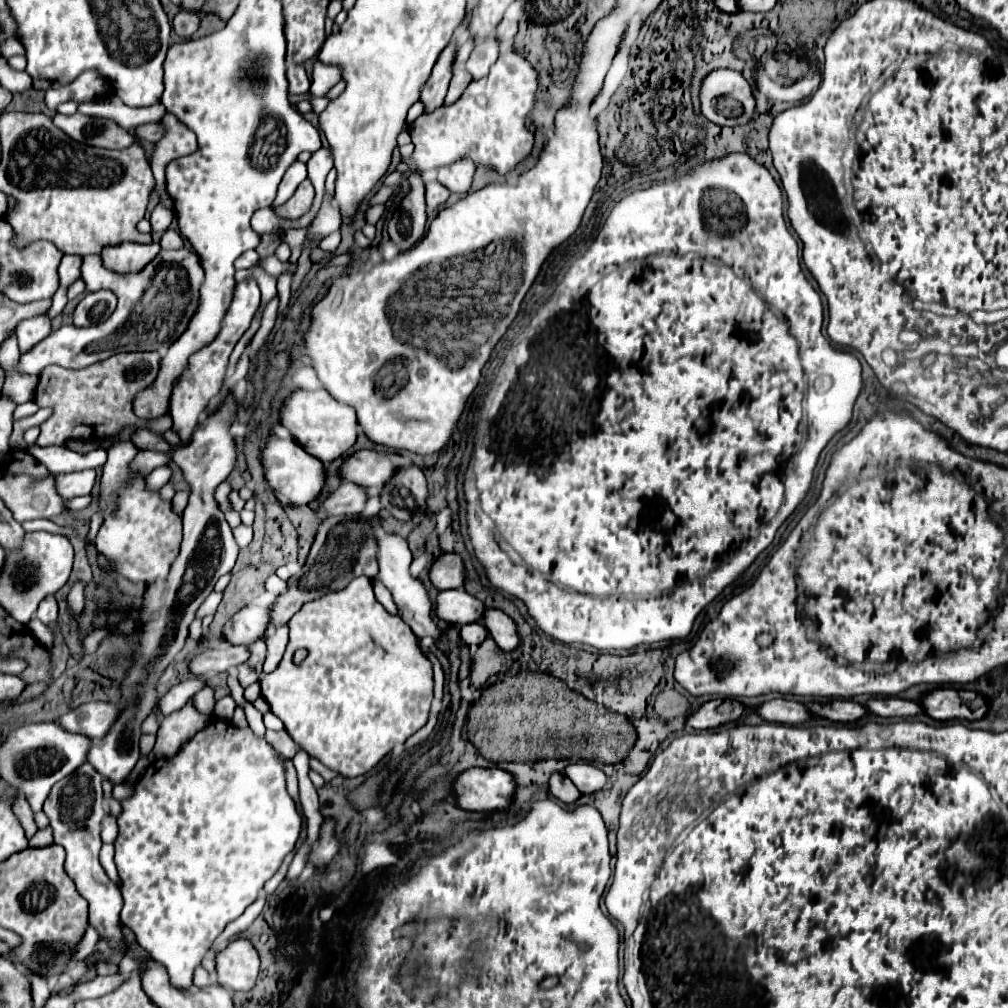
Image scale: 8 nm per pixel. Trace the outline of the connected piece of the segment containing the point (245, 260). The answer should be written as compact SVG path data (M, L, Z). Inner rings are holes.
M247 250L234 263L235 269L249 269L258 264L259 255L255 250Z

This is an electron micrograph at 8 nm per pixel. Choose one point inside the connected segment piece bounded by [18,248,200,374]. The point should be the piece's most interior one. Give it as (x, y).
(154, 306)

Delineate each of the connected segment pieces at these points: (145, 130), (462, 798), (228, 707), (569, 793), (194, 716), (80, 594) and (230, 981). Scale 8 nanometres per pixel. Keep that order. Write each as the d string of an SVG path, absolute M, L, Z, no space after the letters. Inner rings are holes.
M144 124L144 126L138 126L136 130L134 130L134 134L136 134L136 138L138 140L142 140L142 142L158 142L160 138L162 138L162 134L164 134L164 128L162 128L162 124Z
M470 768L454 782L454 794L464 810L508 810L516 794L516 778L500 768Z
M227 695L221 698L220 700L216 701L212 712L212 718L231 721L235 708L235 700L232 698L231 695Z
M552 774L550 778L550 792L564 804L574 804L580 798L578 788L572 784L570 778L564 774Z
M192 700L178 712L168 714L160 722L158 730L158 740L154 750L150 752L150 760L160 760L160 758L170 758L180 750L184 742L188 742L196 732L202 730L202 726L210 724L210 716L204 716L192 708Z
M76 582L68 594L68 604L74 612L82 612L84 608L84 584Z
M242 938L234 940L216 956L218 984L228 990L248 992L256 984L258 966L260 960L254 946Z

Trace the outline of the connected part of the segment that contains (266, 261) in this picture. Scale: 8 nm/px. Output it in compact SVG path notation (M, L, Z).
M275 255L269 256L267 258L264 258L261 261L262 268L270 275L274 277L280 276L282 272L292 272L294 275L297 270L297 263L292 264L291 262L280 262L278 258Z

